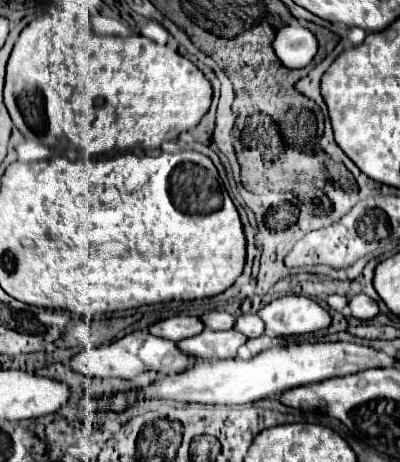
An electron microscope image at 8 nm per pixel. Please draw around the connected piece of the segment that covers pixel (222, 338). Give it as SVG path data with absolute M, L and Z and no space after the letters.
M204 329L204 333L200 333L196 337L178 341L176 347L182 353L188 353L190 357L228 359L228 357L236 357L238 347L244 343L246 343L246 337L236 329L230 329L230 331Z

